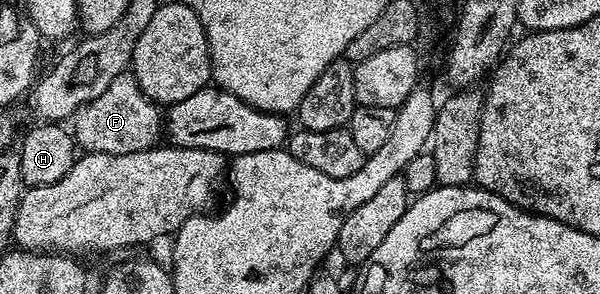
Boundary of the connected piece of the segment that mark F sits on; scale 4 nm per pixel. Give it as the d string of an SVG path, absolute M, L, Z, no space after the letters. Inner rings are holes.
M128 72L117 76L117 80L113 80L113 84L109 84L101 96L97 96L97 100L85 104L76 112L73 137L76 147L88 154L128 154L150 150L160 141L164 126L160 107L147 99L135 75Z

